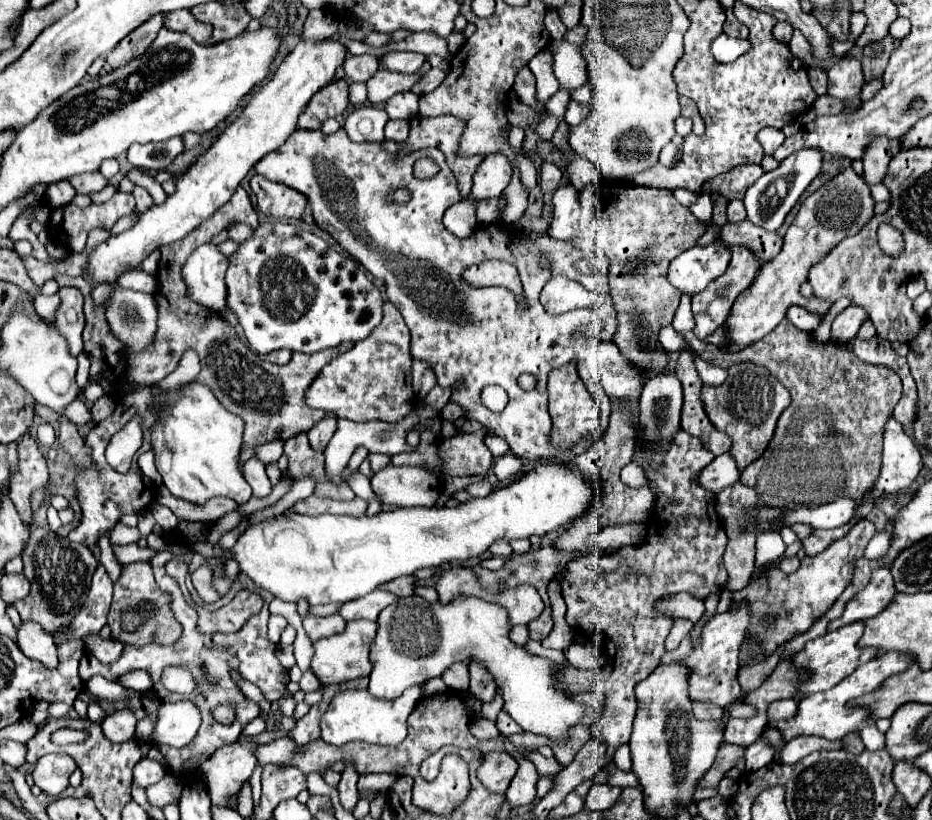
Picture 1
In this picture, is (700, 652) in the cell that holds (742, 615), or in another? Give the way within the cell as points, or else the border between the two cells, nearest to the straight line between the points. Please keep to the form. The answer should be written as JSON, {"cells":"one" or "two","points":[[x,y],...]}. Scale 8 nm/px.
{"cells":"one","points":[[707,647],[703,656]]}

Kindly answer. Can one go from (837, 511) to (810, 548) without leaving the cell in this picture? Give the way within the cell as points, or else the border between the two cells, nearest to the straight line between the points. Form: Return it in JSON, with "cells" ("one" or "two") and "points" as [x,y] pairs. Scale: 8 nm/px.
{"cells":"two","points":[[813,530],[837,529],[837,527],[846,525],[850,520],[852,520],[852,518],[854,518]]}

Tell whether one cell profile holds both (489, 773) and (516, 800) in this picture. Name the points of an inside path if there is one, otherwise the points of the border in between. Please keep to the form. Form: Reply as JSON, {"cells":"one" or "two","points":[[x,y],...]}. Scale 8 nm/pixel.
{"cells":"two","points":[[506,751],[519,764],[519,770],[515,777],[513,777],[506,793]]}

